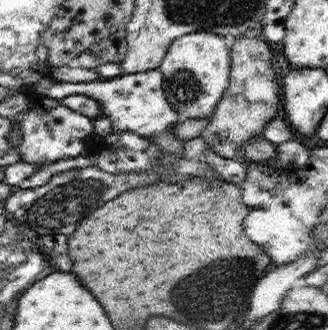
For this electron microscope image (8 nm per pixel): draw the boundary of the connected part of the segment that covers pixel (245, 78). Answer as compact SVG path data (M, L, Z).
M240 37L230 46L230 51L231 79L228 89L216 104L211 120L201 136L209 149L219 157L240 161L240 157L245 156L246 142L257 135L263 135L265 125L282 113L282 88L274 78L273 56L265 41Z

